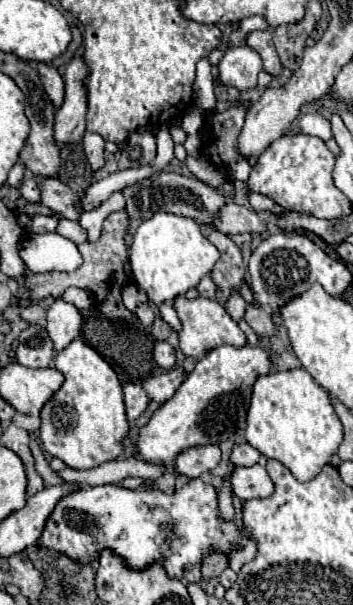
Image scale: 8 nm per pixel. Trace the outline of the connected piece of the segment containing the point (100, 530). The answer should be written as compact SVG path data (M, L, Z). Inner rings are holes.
M192 479L180 491L166 495L158 489L124 489L118 485L82 487L60 499L44 525L40 543L48 549L66 553L72 559L90 563L102 549L110 547L124 557L128 567L142 569L154 561L164 561L170 577L182 577L182 571L202 561L202 555L214 547L230 553L238 531L232 521L218 519L216 491L202 479Z

